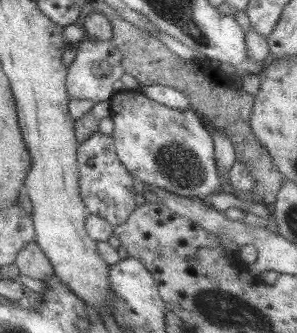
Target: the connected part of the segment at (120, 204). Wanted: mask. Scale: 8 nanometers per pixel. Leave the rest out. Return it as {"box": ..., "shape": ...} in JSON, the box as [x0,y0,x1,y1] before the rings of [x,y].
{"box":[77,131,139,226],"shape":[[[99,131],[86,137],[86,141],[77,144],[78,161],[78,194],[90,214],[102,217],[110,225],[115,226],[128,219],[132,210],[139,204],[139,198],[133,191],[132,177],[114,153],[111,135]]]}

